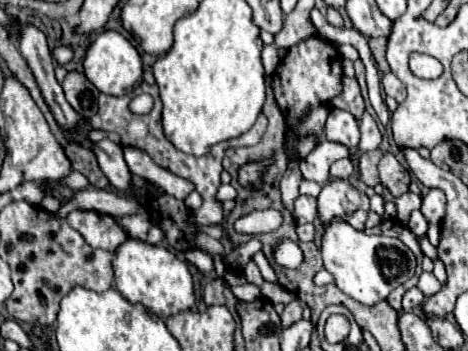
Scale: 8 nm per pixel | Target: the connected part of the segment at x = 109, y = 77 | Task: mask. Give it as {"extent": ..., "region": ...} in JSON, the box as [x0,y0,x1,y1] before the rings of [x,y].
{"extent":[85,31,143,95],"region":[[[103,31],[97,35],[97,39],[89,45],[85,61],[85,77],[101,91],[107,95],[125,95],[133,87],[137,87],[143,81],[143,71],[141,71],[141,57],[137,49],[117,31]]]}

